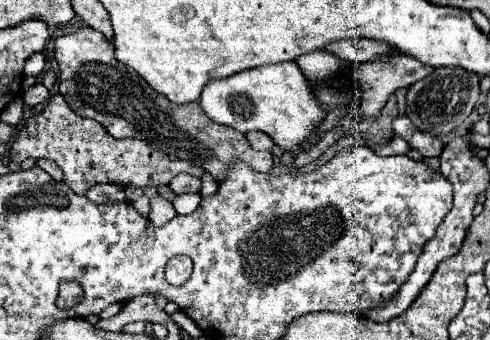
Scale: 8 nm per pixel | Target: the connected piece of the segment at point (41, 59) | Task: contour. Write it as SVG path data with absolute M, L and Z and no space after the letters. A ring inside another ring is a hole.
M41 52L33 54L29 58L29 62L25 64L25 76L37 76L37 74L41 74L43 66L45 66L45 56Z

